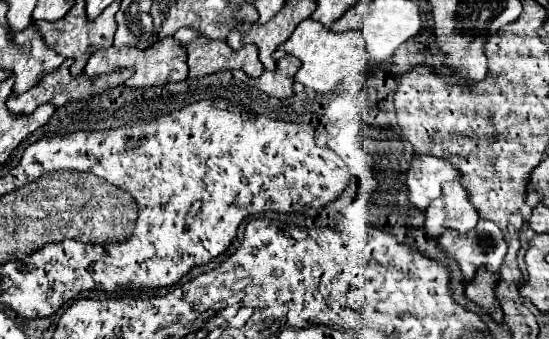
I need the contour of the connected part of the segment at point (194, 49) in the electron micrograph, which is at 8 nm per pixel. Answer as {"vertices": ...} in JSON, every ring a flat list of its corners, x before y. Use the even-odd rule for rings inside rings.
{"vertices":[[180,28,174,36,186,46,190,78,234,68,242,68,248,76,254,78,264,72,264,66,258,60,258,50,252,44,246,44,240,50,232,50,226,40,210,40,202,34,192,36,192,28]]}

